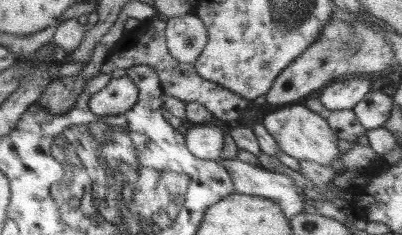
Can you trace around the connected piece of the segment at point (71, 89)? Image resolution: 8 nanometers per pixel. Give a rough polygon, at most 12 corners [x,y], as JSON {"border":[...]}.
{"border":[[87,79],[52,80],[37,103],[53,114],[74,107]]}

